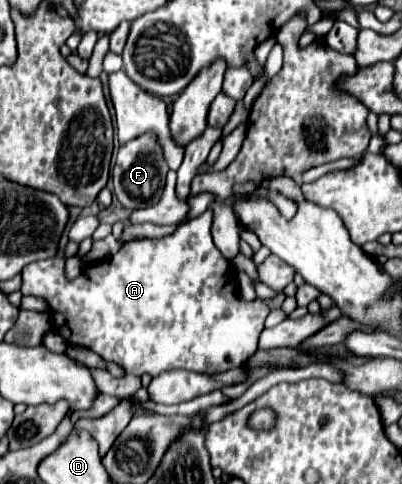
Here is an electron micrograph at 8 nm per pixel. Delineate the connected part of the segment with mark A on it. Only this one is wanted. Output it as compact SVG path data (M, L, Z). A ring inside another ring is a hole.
M206 211L194 219L190 219L188 223L176 227L174 233L166 235L166 237L160 237L160 239L140 239L140 241L130 241L130 243L124 243L124 247L108 257L108 259L100 259L100 261L94 261L90 265L84 267L84 271L76 277L76 279L68 279L66 273L64 273L64 257L50 257L50 259L44 259L44 261L36 261L36 263L30 263L28 267L24 267L22 271L22 295L34 295L34 297L40 297L48 303L48 313L50 313L50 319L52 319L52 329L68 343L68 345L80 345L80 347L86 347L94 353L98 353L104 361L108 363L116 363L124 369L126 375L160 375L160 371L170 371L170 369L186 369L186 371L228 371L232 367L238 367L240 363L244 363L244 359L252 357L258 349L258 337L264 329L264 319L268 317L270 313L270 307L266 301L262 299L254 299L250 303L246 303L244 299L240 299L240 295L236 295L236 279L234 279L234 287L228 287L228 281L232 277L232 265L230 261L220 255L219 249L212 243L212 235L210 235L210 227L212 227L212 213Z

